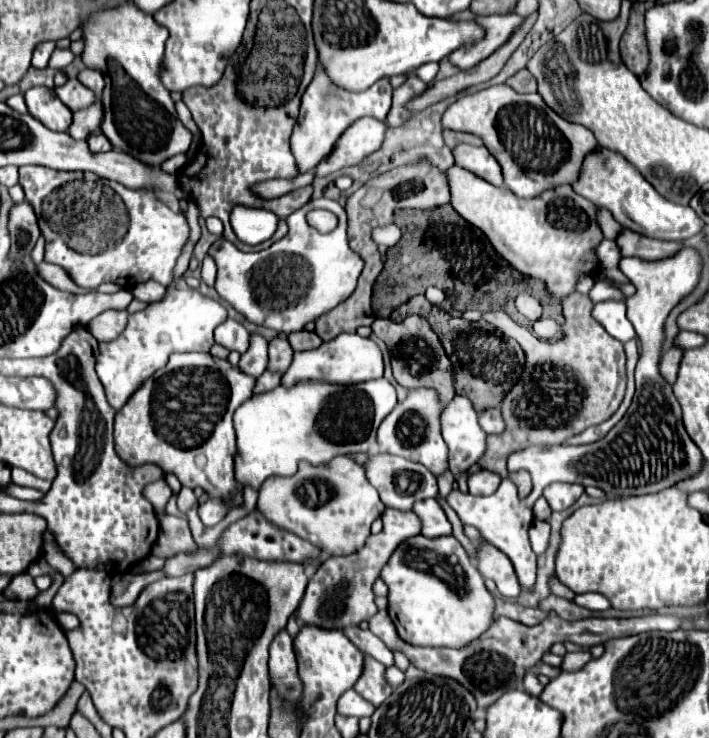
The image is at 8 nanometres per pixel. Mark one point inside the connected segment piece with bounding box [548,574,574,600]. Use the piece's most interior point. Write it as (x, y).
(556, 588)

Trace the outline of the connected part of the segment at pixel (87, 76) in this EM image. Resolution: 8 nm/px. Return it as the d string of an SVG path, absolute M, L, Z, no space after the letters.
M84 68L84 70L78 74L78 80L80 80L86 88L90 88L98 98L102 96L104 78L102 78L100 72L96 72L96 70L92 70L92 68Z

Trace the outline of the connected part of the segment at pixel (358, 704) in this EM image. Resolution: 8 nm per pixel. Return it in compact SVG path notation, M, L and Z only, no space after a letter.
M356 690L344 692L338 700L338 714L342 716L362 718L362 716L372 716L372 712L374 712L374 706L368 704Z

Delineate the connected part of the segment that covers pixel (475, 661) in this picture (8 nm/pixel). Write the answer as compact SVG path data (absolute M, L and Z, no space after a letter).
M378 610L376 616L372 616L372 620L370 620L370 630L392 652L398 650L398 652L406 654L406 658L410 660L412 666L416 666L416 668L420 668L428 674L454 678L456 682L460 682L464 688L468 688L476 696L478 708L488 708L504 692L508 692L512 688L520 688L526 670L536 666L540 662L542 654L548 652L550 646L556 644L556 642L570 640L578 646L592 648L596 644L604 644L610 638L632 636L632 634L642 634L642 632L652 632L652 630L670 632L670 630L676 630L676 628L680 628L678 618L658 616L658 614L640 616L640 618L586 618L586 620L568 622L568 620L558 618L554 612L550 612L550 616L538 626L522 626L516 620L500 616L500 618L492 620L490 628L478 640L472 640L472 644L466 644L464 648L452 650L452 648L418 648L418 646L406 644L398 636L396 626L392 624L386 610Z

